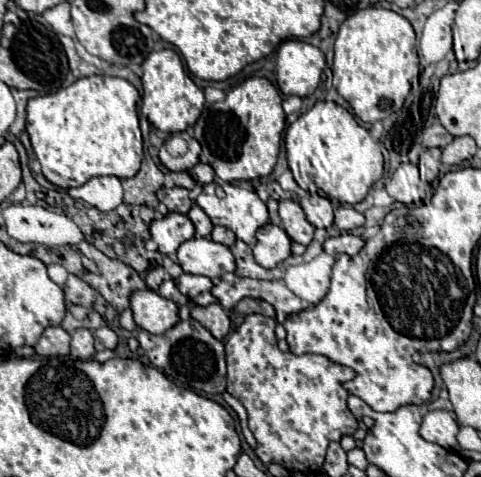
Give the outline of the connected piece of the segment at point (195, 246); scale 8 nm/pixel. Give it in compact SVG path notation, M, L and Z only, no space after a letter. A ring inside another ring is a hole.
M194 236L192 240L180 244L176 258L184 272L202 274L202 276L208 276L210 280L236 270L230 248L200 236Z

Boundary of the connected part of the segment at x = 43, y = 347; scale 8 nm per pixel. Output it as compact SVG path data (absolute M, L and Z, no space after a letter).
M50 326L40 336L34 346L40 356L68 356L70 354L70 334L62 326Z

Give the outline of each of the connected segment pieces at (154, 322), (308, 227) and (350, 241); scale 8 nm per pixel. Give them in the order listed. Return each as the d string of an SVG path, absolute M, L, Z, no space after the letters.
M152 290L134 292L130 298L130 308L134 312L134 322L150 334L164 334L180 322L178 304Z
M280 200L278 214L282 220L282 230L290 236L290 240L308 246L314 236L314 226L306 220L304 210L294 200Z
M342 232L340 236L334 236L334 238L328 238L324 242L324 252L332 254L332 256L338 256L338 254L358 254L360 248L364 246L364 240L356 234L350 234L350 232Z

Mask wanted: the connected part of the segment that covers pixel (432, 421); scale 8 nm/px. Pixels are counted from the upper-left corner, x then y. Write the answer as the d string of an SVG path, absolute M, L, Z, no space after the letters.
M430 410L424 416L422 428L420 428L420 436L428 442L436 442L442 448L448 450L460 450L456 434L458 434L460 426L456 424L452 412L448 410Z

